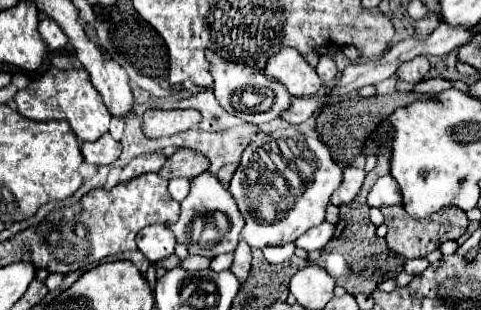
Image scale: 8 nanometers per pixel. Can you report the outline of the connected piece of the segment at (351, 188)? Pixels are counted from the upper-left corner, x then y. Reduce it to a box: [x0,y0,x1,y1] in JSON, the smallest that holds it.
[330,166,366,206]

